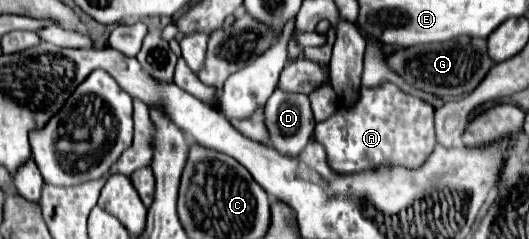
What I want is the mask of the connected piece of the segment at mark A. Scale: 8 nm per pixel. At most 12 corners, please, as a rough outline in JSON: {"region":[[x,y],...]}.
{"region":[[394,84],[316,124],[330,168],[418,168],[434,108]]}

